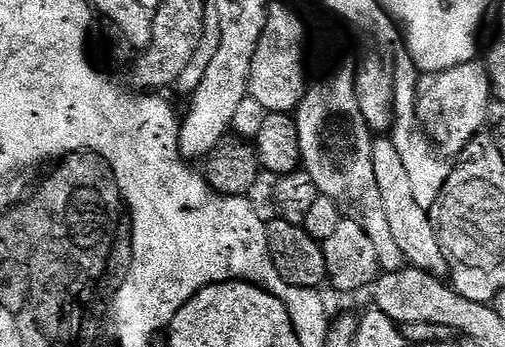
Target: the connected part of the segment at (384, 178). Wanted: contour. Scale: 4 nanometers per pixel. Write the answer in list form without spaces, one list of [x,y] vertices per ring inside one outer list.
[[[393,150],[387,154],[388,157],[376,152],[373,156],[373,168],[376,170],[376,184],[380,189],[380,198],[383,199],[384,214],[387,215],[388,226],[391,227],[395,241],[411,267],[428,272],[430,275],[442,276],[446,270],[449,271],[450,264],[435,233],[429,211],[426,211],[415,201],[409,175],[398,154]]]

